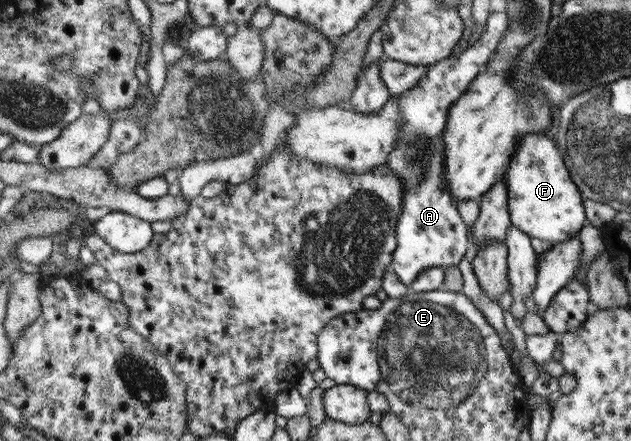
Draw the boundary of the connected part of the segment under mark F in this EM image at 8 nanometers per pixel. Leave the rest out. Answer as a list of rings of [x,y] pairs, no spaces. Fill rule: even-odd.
[[[526,133],[517,142],[503,177],[511,224],[531,238],[548,240],[552,245],[575,237],[584,224],[583,194],[578,192],[577,183],[570,178],[562,155],[550,136]]]

